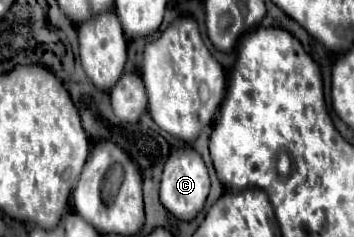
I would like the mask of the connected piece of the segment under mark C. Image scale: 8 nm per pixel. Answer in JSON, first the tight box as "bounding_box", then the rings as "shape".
{"bounding_box":[160,147,210,221],"shape":[[[174,147],[166,165],[164,165],[164,173],[162,173],[162,181],[160,181],[160,201],[162,201],[162,205],[174,217],[190,221],[204,207],[208,191],[210,191],[210,175],[208,175],[208,169],[206,169],[200,153],[194,151],[192,147],[184,147],[184,149]]]}

